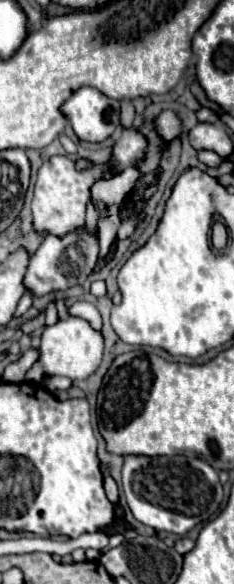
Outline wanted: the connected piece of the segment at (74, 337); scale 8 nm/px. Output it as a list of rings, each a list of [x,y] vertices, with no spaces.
[[[70,316],[68,320],[58,320],[54,326],[46,326],[42,332],[40,342],[40,358],[26,374],[28,382],[40,382],[44,376],[68,376],[70,380],[84,380],[88,378],[102,360],[104,350],[104,336],[102,332],[90,328],[86,320],[78,316]]]

